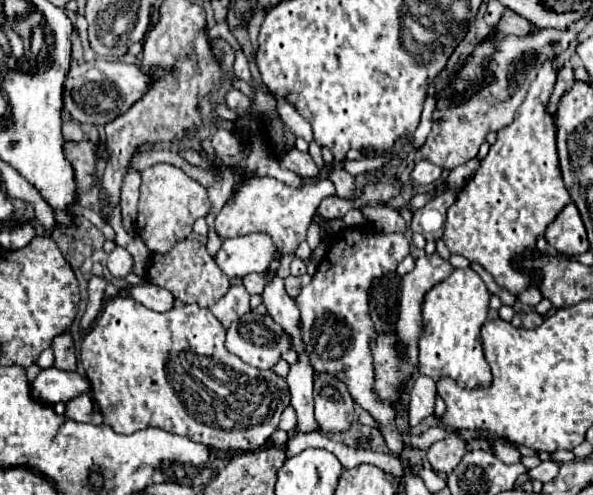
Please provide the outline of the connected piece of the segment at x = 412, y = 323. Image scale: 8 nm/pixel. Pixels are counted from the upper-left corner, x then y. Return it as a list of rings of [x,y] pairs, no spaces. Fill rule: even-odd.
[[[423,254],[415,260],[415,268],[403,276],[403,290],[401,290],[401,310],[397,320],[397,336],[391,334],[379,334],[377,342],[373,346],[373,358],[375,358],[375,390],[381,394],[381,400],[393,402],[397,398],[401,382],[409,380],[417,368],[417,338],[421,332],[421,298],[425,292],[445,280],[453,272],[453,266],[449,260],[435,254]]]

